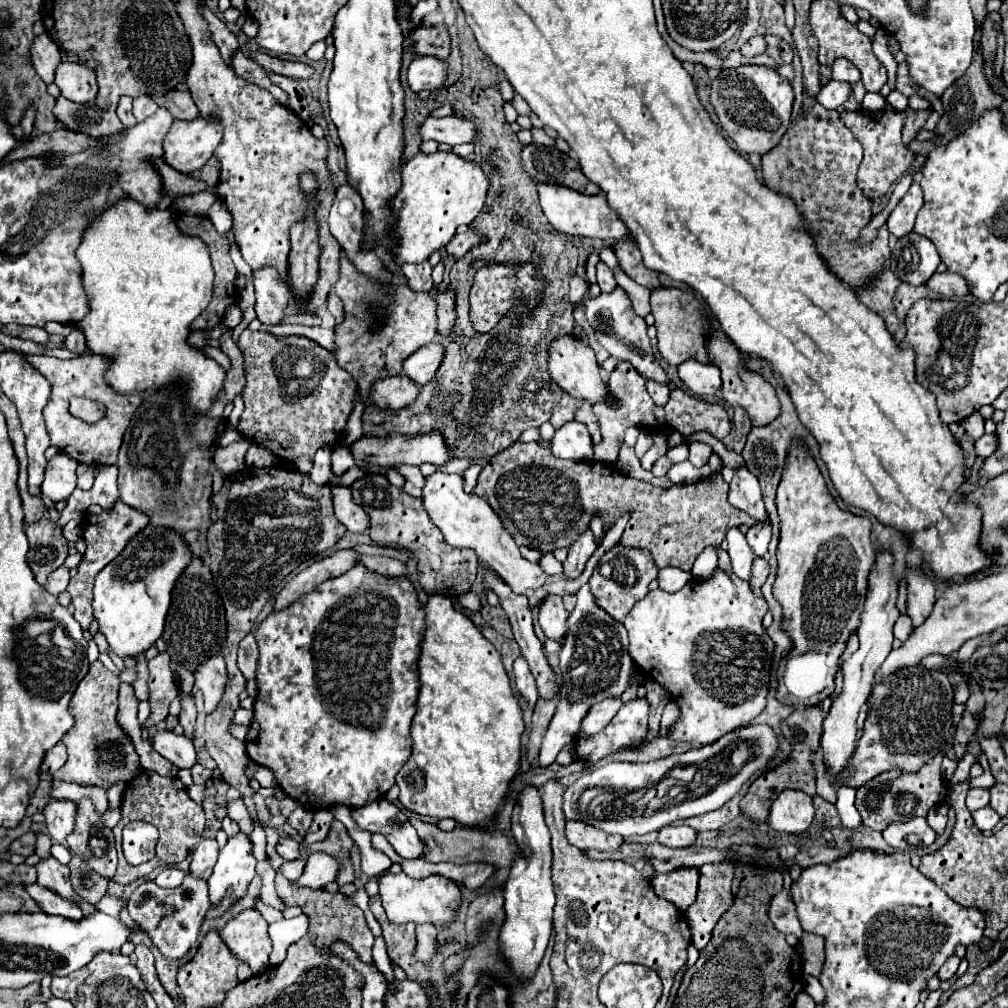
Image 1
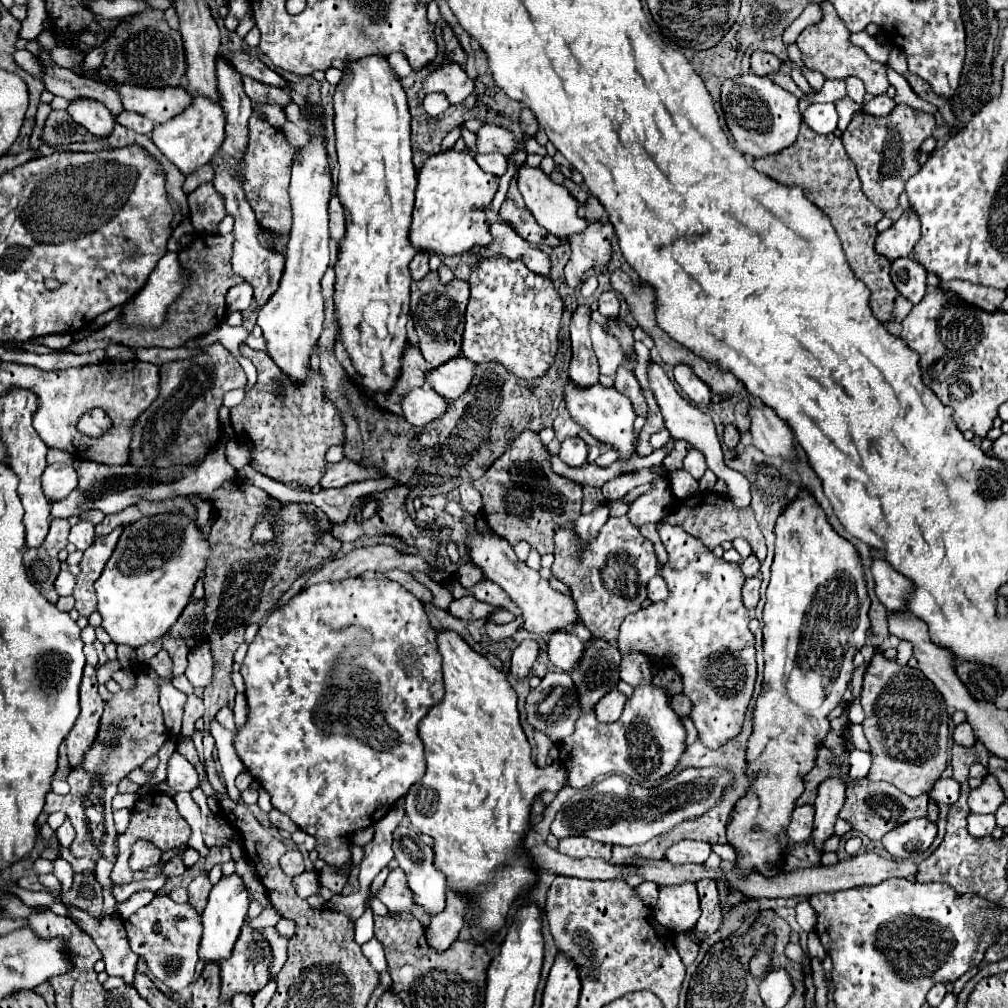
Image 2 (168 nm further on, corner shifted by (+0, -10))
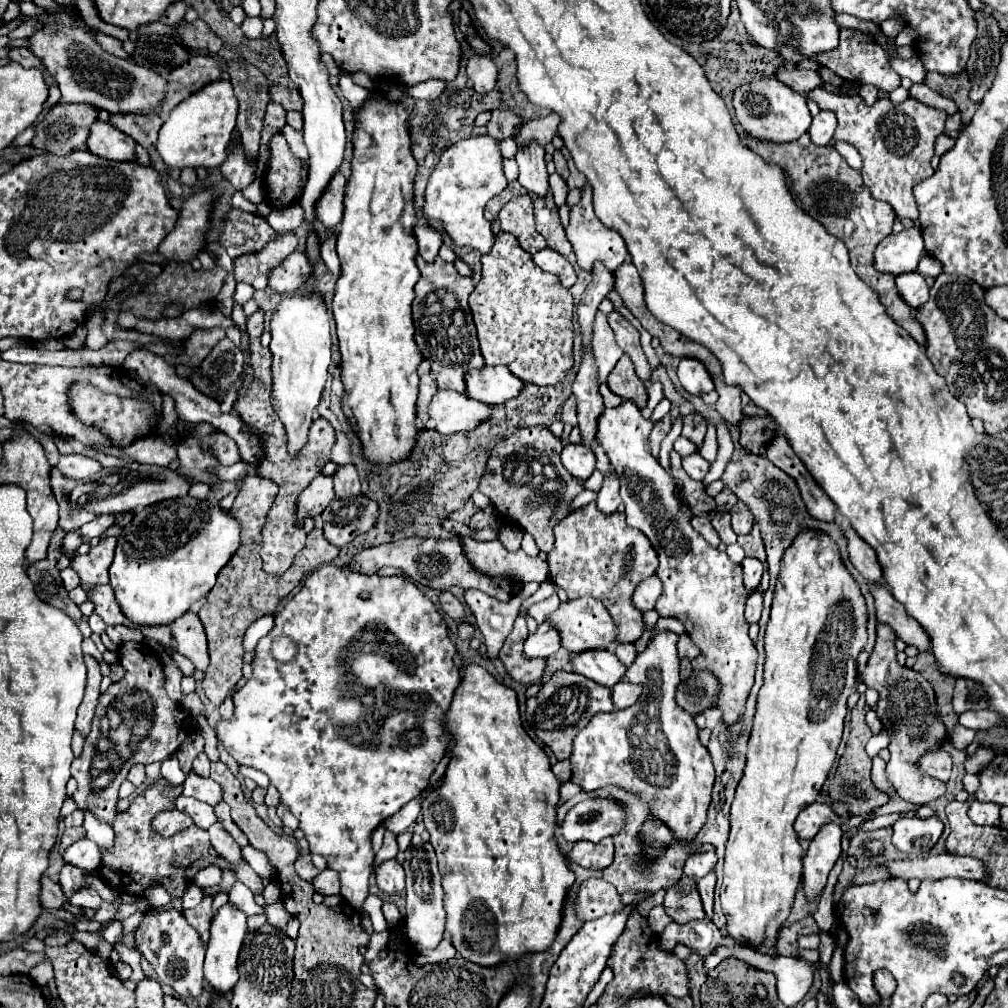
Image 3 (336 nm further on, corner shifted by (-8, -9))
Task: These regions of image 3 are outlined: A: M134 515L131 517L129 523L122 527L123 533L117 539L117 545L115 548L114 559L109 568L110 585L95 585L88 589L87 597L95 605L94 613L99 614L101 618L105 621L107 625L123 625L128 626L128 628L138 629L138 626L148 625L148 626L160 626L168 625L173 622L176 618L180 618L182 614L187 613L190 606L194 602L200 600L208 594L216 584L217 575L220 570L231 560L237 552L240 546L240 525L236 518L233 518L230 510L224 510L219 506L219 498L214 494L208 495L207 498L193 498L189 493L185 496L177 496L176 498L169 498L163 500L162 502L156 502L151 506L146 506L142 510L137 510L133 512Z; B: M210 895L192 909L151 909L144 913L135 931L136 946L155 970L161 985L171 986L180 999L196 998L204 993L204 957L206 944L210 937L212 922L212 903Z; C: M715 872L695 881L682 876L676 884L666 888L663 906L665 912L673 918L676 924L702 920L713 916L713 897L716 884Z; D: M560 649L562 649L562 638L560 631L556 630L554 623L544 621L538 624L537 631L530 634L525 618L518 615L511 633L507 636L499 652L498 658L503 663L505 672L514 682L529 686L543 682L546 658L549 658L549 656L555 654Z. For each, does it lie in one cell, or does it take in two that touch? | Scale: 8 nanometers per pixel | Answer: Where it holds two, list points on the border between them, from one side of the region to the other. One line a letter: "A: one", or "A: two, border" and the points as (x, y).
A: two, border (110, 585), (122, 611), (138, 625)
B: two, border (182, 911), (184, 919), (197, 932), (200, 940), (205, 945)
C: two, border (696, 881), (696, 889), (706, 916)
D: two, border (530, 634), (523, 642), (524, 653), (528, 657), (542, 657), (545, 659)

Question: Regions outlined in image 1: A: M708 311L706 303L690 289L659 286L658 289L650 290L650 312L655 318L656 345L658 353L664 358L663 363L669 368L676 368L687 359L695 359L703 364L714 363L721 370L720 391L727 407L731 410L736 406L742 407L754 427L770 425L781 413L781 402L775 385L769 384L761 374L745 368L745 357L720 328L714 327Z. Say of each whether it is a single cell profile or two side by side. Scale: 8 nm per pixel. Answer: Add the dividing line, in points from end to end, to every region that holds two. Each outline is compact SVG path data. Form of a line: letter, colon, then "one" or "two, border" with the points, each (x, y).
A: two, border (713, 326), (712, 331), (707, 336), (707, 351), (713, 362)

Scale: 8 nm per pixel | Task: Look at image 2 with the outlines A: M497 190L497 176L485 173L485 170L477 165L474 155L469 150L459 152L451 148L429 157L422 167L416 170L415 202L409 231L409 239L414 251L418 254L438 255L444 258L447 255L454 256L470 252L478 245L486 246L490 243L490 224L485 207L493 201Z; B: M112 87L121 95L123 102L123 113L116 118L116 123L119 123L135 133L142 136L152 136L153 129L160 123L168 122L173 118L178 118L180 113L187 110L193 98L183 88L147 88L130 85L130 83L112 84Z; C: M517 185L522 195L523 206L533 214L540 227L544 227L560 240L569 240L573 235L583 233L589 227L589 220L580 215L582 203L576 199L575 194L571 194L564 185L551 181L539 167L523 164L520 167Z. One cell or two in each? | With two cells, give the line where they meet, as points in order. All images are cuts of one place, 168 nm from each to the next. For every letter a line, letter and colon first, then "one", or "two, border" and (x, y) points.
A: one
B: two, border (124, 110), (132, 110), (143, 114), (156, 124)
C: one

